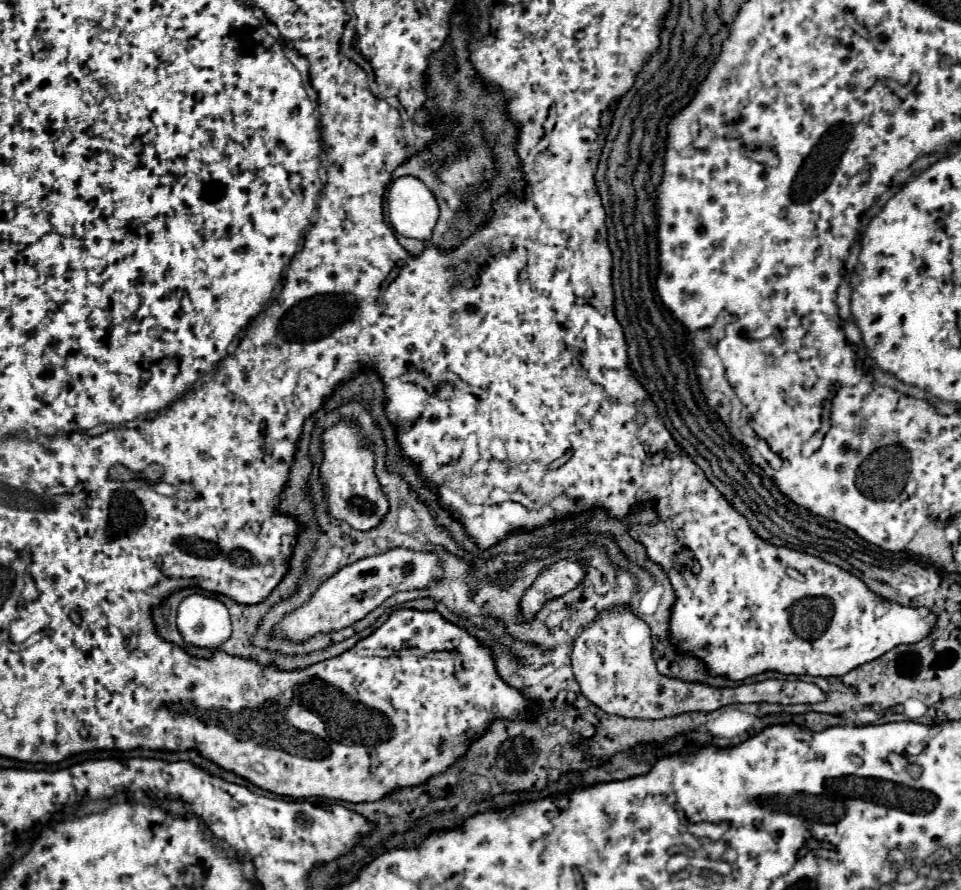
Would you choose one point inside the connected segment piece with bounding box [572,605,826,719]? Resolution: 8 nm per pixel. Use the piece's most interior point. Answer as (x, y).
(612, 660)

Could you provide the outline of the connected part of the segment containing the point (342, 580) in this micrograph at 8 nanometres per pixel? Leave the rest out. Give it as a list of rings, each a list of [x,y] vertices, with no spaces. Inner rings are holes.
[[[396,547],[382,555],[366,557],[352,565],[342,567],[336,575],[328,577],[302,607],[286,613],[274,625],[272,635],[276,639],[288,639],[292,643],[300,643],[318,633],[340,631],[340,629],[364,619],[370,611],[374,611],[378,605],[382,605],[396,591],[428,589],[430,585],[434,585],[442,579],[444,579],[444,569],[442,569],[440,557],[436,553]]]

